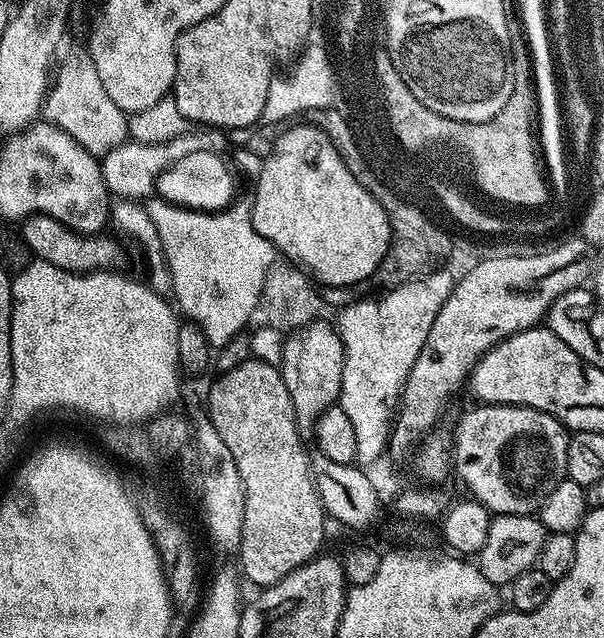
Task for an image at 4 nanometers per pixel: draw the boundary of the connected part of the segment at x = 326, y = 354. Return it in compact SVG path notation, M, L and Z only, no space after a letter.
M317 320L300 332L294 333L285 345L279 369L291 392L291 404L302 423L312 423L341 396L345 349L341 336L332 325L324 326Z

